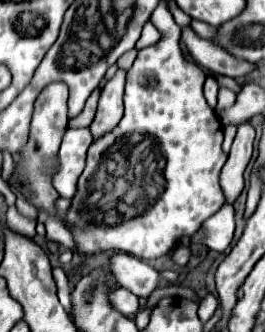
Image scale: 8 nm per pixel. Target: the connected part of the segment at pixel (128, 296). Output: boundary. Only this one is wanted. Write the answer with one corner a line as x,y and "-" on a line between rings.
123,287
113,289
113,291
109,293
109,299
111,299
111,303
113,303
117,309
121,309
123,315
131,315
131,313
135,313
135,311
139,309
139,299
137,299
137,295
133,295
131,291
127,291
127,289
123,289

